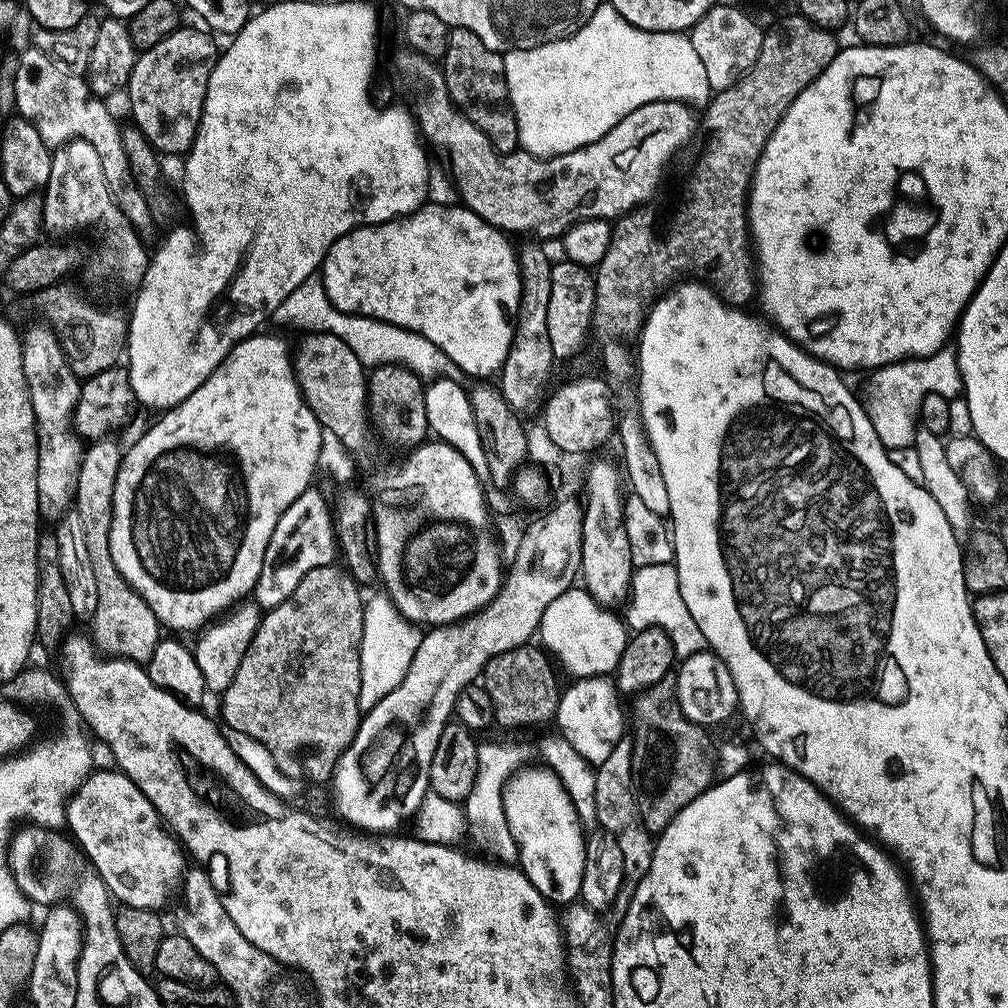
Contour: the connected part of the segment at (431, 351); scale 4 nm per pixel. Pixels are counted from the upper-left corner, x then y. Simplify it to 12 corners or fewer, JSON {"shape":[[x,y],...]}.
{"shape":[[311,275],[272,318],[332,333],[366,368],[404,364],[426,382],[463,372],[428,338],[338,310]]}

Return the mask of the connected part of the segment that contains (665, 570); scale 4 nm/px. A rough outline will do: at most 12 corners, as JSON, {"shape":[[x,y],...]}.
{"shape":[[675,563],[635,569],[629,629],[660,628],[677,657],[705,651]]}

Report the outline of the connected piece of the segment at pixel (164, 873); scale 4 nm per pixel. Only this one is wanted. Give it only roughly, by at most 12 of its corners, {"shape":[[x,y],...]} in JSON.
{"shape":[[93,771],[67,831],[121,905],[163,909],[181,845],[126,773]]}

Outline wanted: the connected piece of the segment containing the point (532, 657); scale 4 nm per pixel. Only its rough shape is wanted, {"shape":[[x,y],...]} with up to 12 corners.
{"shape":[[506,650],[484,667],[495,723],[556,719],[562,684],[547,651]]}

